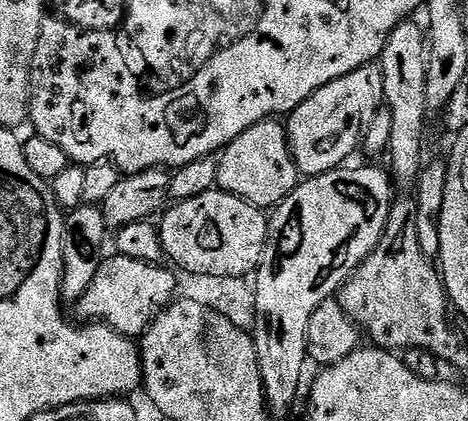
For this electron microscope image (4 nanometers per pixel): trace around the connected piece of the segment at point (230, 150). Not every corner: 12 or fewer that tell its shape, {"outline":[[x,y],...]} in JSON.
{"outline":[[280,118],[220,152],[217,187],[262,209],[299,182]]}

